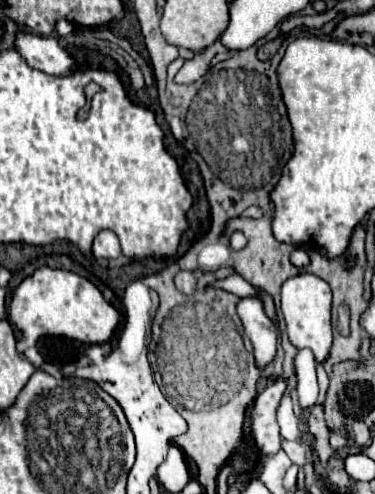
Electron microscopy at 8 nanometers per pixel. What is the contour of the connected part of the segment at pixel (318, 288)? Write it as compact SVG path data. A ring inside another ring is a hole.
M301 273L287 279L281 287L281 309L287 323L287 335L297 349L309 347L317 361L325 361L331 347L331 287L317 275Z

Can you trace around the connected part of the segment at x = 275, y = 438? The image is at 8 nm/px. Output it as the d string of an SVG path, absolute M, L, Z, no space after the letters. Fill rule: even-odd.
M277 379L263 393L257 395L251 407L251 435L259 455L269 457L281 449L281 435L277 425L277 407L287 389L287 379Z

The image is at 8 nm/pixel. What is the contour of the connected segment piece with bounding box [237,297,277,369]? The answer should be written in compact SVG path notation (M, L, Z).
M241 297L237 303L237 313L243 323L245 335L251 339L255 347L255 359L259 369L263 369L273 357L277 349L277 327L265 315L263 303L257 297Z

